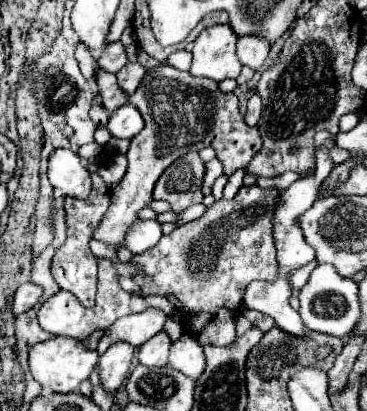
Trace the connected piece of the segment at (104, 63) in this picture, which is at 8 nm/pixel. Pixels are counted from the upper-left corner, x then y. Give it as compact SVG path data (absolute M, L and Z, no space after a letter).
M113 42L107 44L105 50L99 56L99 68L103 68L105 72L117 74L117 70L121 70L127 64L127 54L125 54L125 46L121 42Z

